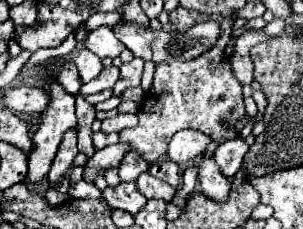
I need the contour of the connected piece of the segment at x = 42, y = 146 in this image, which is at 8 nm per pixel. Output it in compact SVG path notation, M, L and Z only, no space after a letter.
M58 82L46 84L46 90L50 92L52 102L42 114L38 134L32 138L32 154L28 154L28 174L24 180L26 186L40 182L48 174L64 132L76 126L74 96L68 94Z

